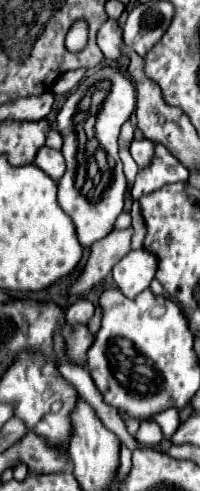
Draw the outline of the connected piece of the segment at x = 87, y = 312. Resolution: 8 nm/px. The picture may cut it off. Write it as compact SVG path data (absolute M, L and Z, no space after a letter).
M77 299L65 309L65 319L69 324L85 324L95 315L95 305L87 299Z

